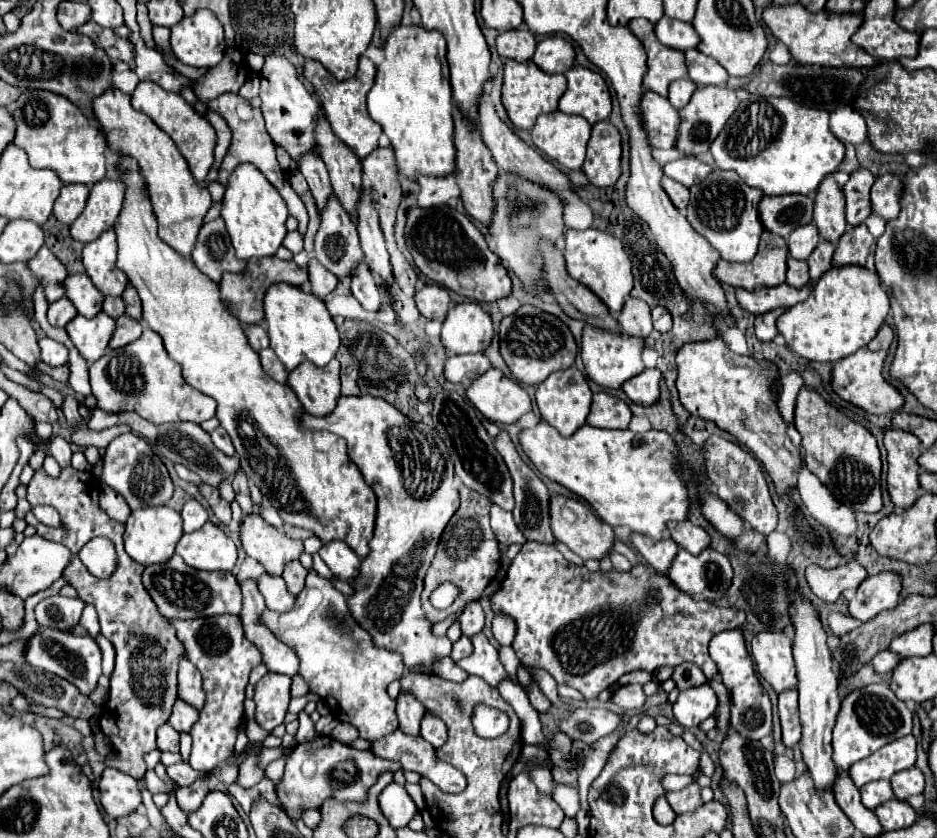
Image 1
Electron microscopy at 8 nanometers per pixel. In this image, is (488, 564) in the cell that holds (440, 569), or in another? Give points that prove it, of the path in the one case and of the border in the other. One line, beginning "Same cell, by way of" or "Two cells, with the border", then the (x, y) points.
Same cell, by way of (469, 567)

